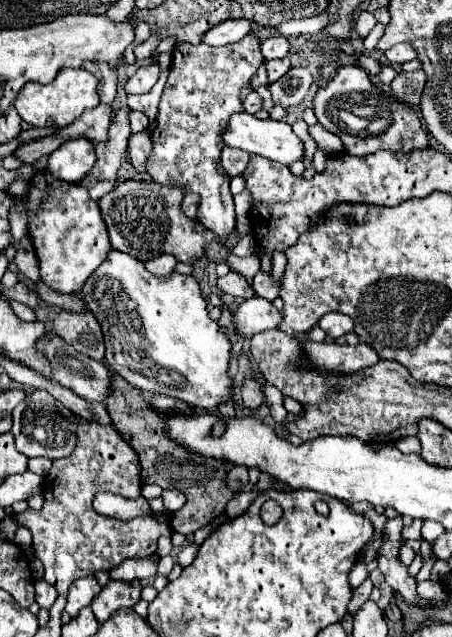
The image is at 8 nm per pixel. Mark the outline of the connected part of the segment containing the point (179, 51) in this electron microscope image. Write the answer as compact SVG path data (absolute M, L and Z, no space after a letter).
M249 32L243 40L231 44L231 46L213 47L207 44L178 43L173 50L173 62L169 68L169 80L165 84L165 90L159 100L159 114L157 114L157 128L151 134L153 150L145 162L147 174L157 180L159 184L169 186L185 186L189 192L197 192L201 196L201 206L197 214L197 222L211 230L217 240L225 240L235 230L235 208L233 208L233 196L229 192L229 176L219 164L219 154L223 148L221 132L233 112L241 112L241 100L253 92L249 80L263 64L261 54L261 40Z

